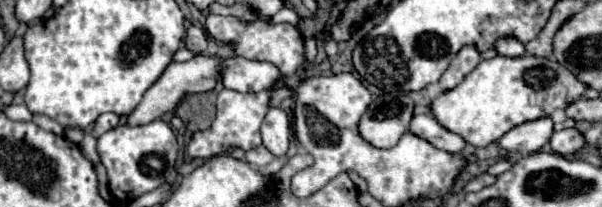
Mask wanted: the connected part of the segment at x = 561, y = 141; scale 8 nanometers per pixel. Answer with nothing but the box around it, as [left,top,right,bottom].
[550,129,586,155]

